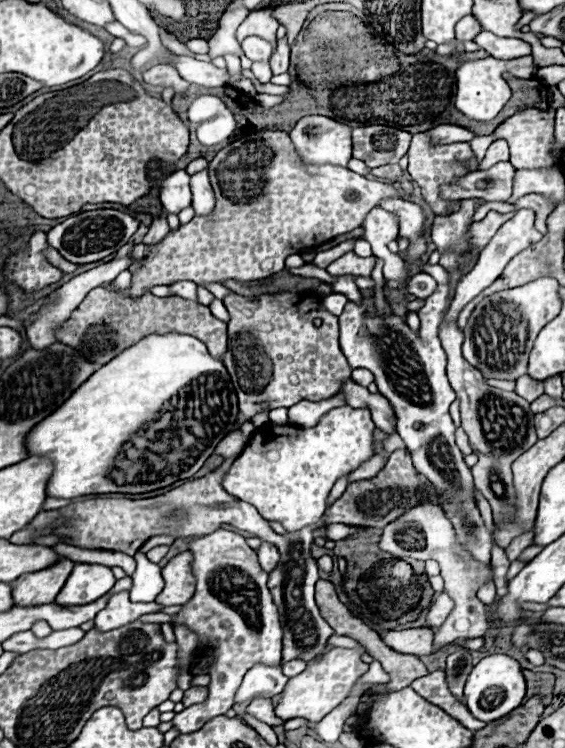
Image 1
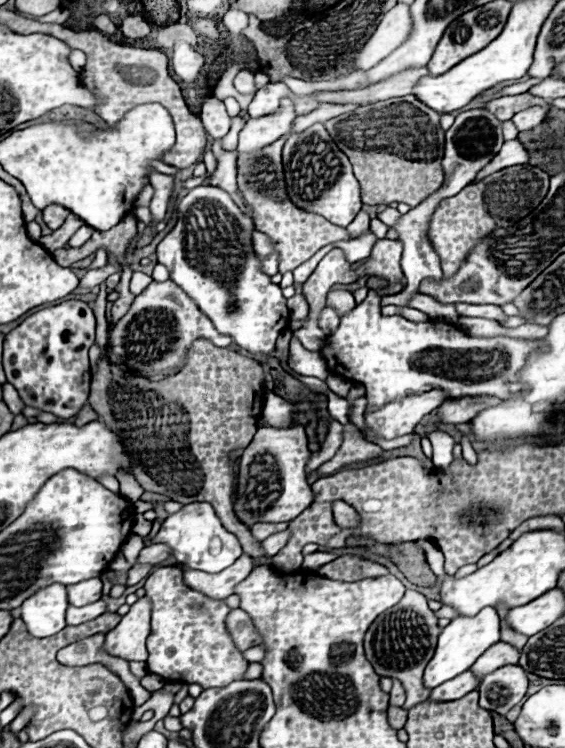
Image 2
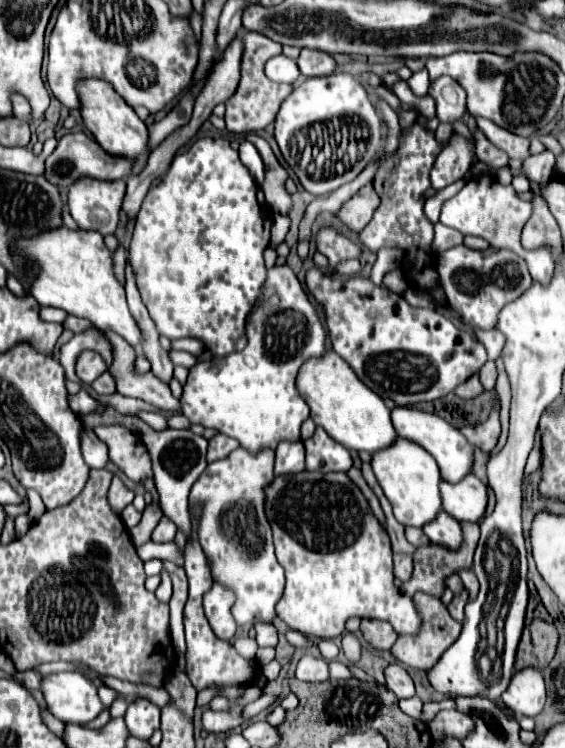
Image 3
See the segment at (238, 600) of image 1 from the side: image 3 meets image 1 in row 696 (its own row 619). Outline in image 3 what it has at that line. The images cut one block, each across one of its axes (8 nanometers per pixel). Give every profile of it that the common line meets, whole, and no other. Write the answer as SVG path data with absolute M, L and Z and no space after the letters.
M214 584L212 590L204 594L204 614L216 636L222 640L232 640L236 634L236 620L230 612L232 604L234 594L220 584Z

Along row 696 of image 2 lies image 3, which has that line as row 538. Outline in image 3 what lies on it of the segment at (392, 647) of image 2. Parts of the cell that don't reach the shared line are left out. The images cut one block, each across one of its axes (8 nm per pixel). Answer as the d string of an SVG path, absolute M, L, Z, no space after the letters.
M406 528L406 540L408 540L412 546L422 546L422 544L430 542L428 536L426 536L420 528Z

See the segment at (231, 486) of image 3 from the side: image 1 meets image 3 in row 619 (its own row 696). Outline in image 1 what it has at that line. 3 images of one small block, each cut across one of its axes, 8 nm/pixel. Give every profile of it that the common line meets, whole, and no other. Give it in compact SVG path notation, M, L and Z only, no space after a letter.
M254 666L246 672L246 678L234 696L234 704L250 702L254 698L274 698L284 690L286 682L288 678L282 674L280 666L278 668Z

